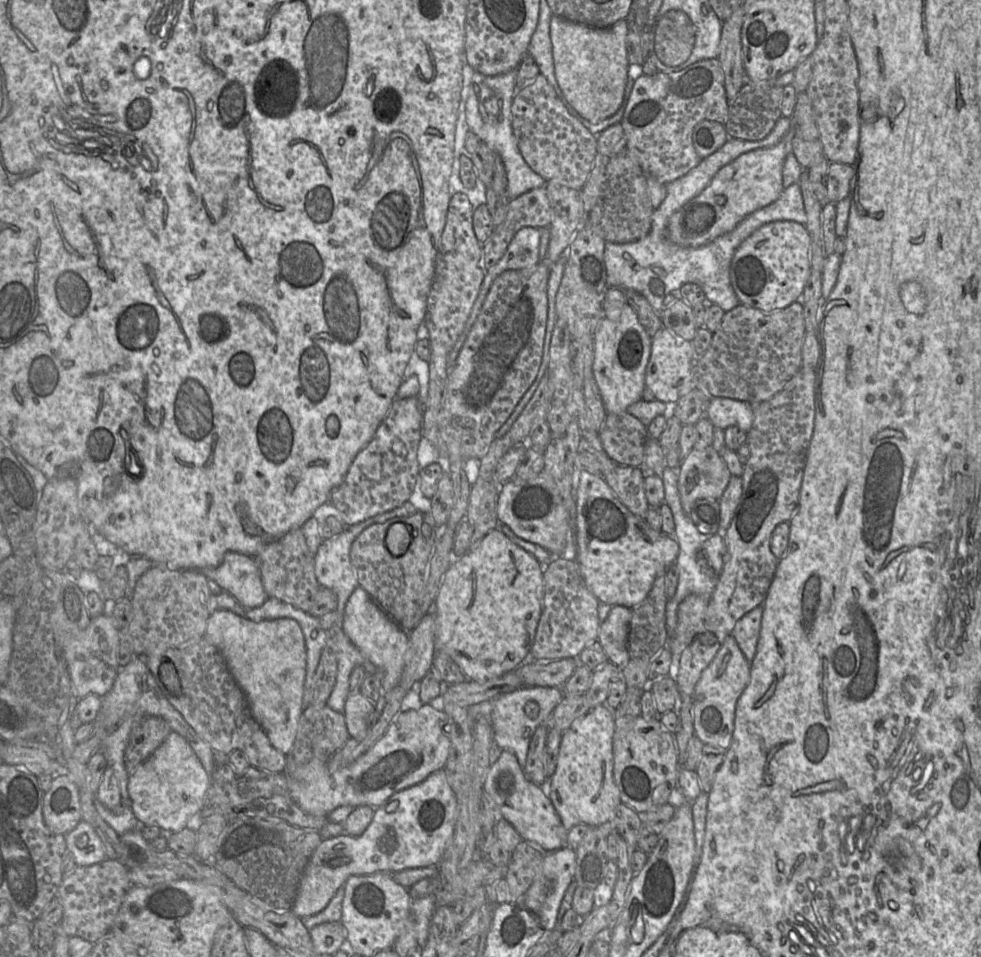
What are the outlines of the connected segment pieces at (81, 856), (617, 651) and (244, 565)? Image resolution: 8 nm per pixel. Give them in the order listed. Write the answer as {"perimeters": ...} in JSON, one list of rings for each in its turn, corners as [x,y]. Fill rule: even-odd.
{"perimeters":[[[[84,820],[64,836],[67,851],[72,853],[77,866],[97,864],[107,858],[100,837]]],[[[612,606],[607,618],[599,626],[597,641],[603,647],[608,660],[619,669],[624,668],[629,661],[628,635],[631,615],[631,608]]],[[[228,551],[220,565],[200,571],[208,579],[215,580],[223,591],[231,594],[245,609],[259,607],[269,598],[253,556]]]]}

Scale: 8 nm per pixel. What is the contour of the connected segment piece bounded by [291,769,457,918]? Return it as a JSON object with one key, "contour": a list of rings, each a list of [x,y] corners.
{"contour":[[[444,769],[391,795],[374,809],[371,823],[358,837],[347,833],[322,839],[302,874],[291,912],[299,918],[323,911],[350,876],[438,866],[454,832],[457,802]]]}

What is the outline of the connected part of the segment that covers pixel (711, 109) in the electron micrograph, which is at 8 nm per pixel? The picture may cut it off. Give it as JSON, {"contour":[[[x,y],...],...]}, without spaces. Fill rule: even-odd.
{"contour":[[[718,58],[698,61],[677,72],[640,75],[634,81],[620,121],[626,135],[626,149],[648,176],[668,184],[686,175],[703,160],[693,145],[694,127],[703,120],[713,120],[725,125],[728,111],[729,101],[725,91],[724,72]]]}

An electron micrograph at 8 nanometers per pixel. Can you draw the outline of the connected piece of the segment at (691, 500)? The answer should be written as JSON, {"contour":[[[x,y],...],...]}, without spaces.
{"contour":[[[712,446],[693,449],[677,469],[680,501],[689,518],[697,500],[719,501],[732,477],[721,455]]]}

